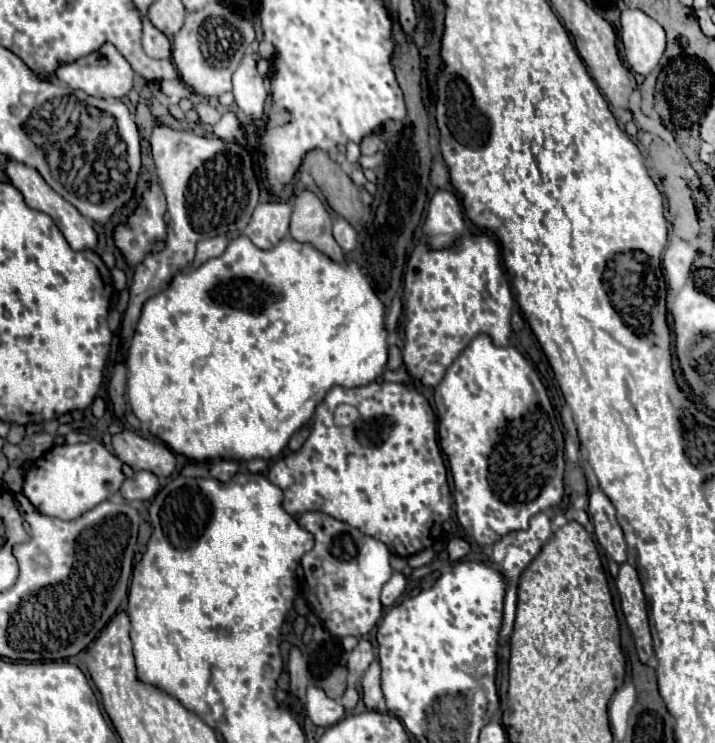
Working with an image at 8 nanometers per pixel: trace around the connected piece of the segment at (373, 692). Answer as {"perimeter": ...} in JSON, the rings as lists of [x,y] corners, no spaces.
{"perimeter":[[[374,660],[370,664],[370,668],[366,670],[362,682],[360,682],[360,690],[362,690],[362,702],[366,704],[366,708],[376,710],[380,698],[382,698],[382,690],[380,690],[380,666],[378,660]]]}

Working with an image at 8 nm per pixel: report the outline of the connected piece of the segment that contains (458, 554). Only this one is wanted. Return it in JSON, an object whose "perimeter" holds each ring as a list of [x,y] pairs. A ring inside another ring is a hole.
{"perimeter":[[[452,538],[452,540],[448,542],[450,560],[460,560],[460,558],[464,558],[464,556],[468,554],[468,550],[470,550],[470,546],[468,546],[468,542],[462,540],[462,538]]]}

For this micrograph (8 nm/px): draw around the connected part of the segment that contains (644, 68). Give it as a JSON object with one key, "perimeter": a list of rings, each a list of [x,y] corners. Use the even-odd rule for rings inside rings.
{"perimeter":[[[626,8],[620,14],[620,40],[624,44],[624,56],[636,74],[650,74],[666,48],[664,28],[646,16],[642,10]]]}

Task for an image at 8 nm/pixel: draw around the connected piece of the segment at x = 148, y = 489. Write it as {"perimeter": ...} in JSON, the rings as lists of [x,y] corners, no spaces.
{"perimeter":[[[140,470],[122,484],[120,494],[128,502],[130,500],[152,500],[158,488],[160,488],[160,480],[156,478],[156,474],[148,470]]]}

